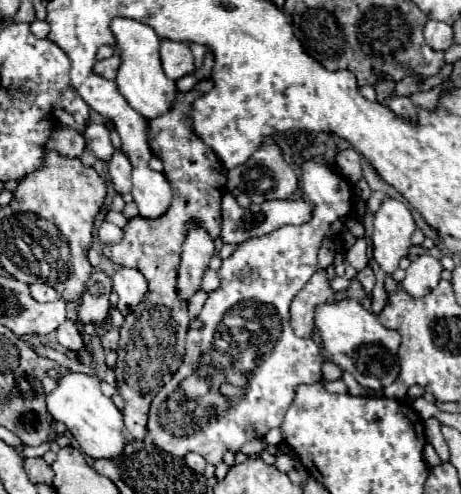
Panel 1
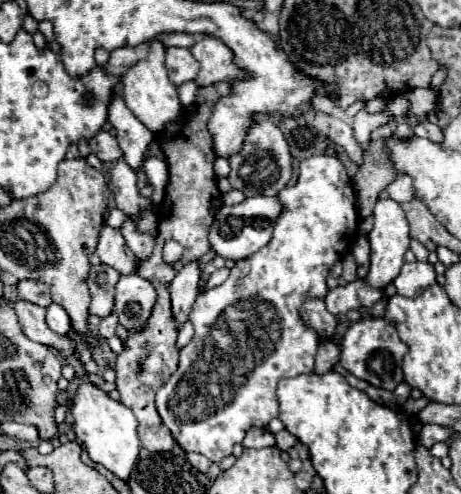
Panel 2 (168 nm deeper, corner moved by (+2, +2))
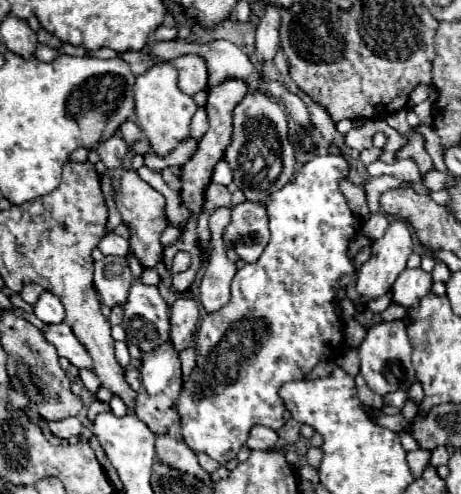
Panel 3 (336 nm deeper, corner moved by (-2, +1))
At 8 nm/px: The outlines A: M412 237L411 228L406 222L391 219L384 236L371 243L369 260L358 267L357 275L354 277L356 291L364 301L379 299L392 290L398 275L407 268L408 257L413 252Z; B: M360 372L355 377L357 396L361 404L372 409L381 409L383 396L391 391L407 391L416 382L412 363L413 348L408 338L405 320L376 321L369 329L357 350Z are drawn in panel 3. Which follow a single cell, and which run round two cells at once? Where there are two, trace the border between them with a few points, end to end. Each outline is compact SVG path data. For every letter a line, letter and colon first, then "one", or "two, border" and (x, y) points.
A: one
B: two, border (359, 374), (372, 390), (382, 396)

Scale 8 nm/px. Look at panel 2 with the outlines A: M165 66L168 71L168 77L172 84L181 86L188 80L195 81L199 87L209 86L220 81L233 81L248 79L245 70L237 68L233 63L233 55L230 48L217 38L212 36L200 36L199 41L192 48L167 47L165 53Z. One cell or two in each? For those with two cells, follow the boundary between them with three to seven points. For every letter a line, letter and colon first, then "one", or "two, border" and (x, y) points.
A: two, border (189, 49), (199, 66), (195, 80)

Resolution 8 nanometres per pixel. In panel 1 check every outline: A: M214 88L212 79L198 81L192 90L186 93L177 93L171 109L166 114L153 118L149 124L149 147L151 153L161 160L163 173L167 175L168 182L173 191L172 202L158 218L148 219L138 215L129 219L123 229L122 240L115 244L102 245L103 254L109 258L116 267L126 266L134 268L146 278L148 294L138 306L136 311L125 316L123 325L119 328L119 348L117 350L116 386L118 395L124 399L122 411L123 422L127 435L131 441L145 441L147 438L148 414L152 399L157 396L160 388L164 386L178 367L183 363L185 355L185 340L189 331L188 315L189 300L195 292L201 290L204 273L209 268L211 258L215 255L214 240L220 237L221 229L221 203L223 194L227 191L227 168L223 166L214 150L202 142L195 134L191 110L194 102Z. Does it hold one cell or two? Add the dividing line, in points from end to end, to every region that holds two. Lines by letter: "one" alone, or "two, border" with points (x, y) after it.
A: two, border (213, 241), (198, 224), (191, 222), (188, 225), (175, 282), (176, 295), (186, 301)

